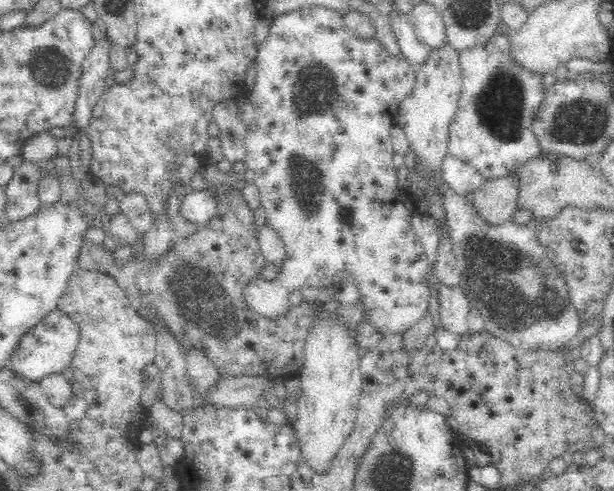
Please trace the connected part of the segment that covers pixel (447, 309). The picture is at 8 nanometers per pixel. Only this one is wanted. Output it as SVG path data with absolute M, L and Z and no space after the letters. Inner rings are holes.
M440 286L439 315L444 328L463 334L468 330L466 326L466 314L468 314L469 300L461 289Z

